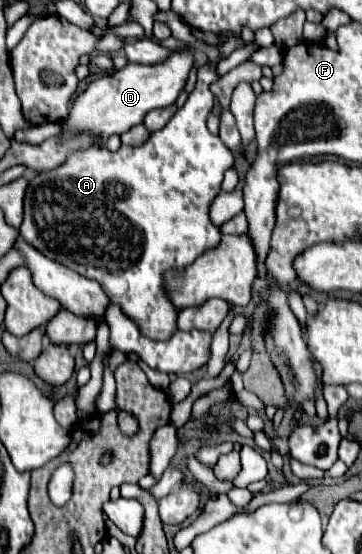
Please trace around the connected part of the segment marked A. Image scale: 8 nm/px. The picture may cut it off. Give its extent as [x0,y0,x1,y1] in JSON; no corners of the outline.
[19,62,233,340]

